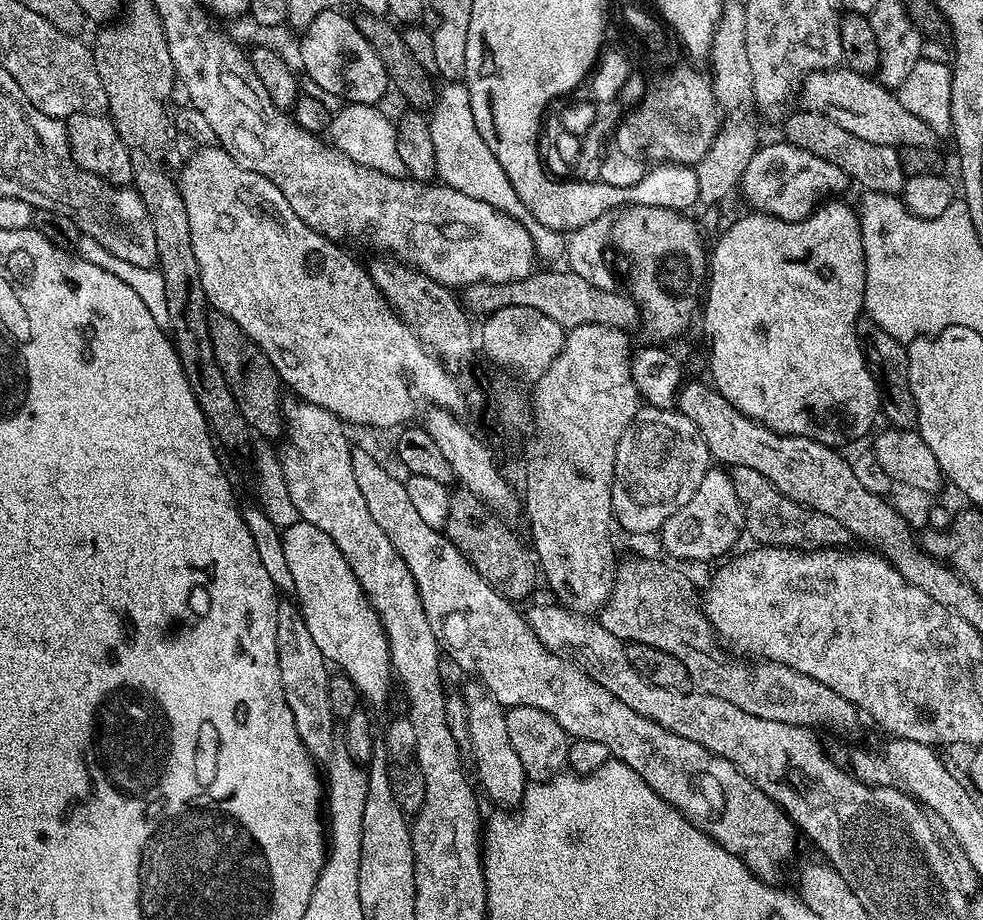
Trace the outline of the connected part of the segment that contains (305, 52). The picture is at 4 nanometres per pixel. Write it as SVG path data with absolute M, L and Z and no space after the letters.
M340 10L323 12L310 22L301 43L304 70L320 87L321 93L340 95L349 104L379 105L380 99L390 92L390 81L382 58L378 58L374 46L366 42L355 19L342 13Z

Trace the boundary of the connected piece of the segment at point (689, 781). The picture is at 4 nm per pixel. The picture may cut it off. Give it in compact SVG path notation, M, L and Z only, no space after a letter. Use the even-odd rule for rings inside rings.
M359 446L353 447L352 465L354 466L354 482L358 482L358 490L362 490L362 498L366 498L366 506L374 520L398 550L400 557L410 566L414 580L420 591L423 609L430 618L430 626L438 633L438 639L445 649L452 651L456 664L464 672L477 672L485 688L492 693L497 702L505 709L518 706L534 706L546 710L560 725L568 731L569 737L590 742L602 742L609 747L611 755L621 760L630 770L634 770L668 804L672 804L696 828L701 828L706 835L716 840L730 854L734 854L749 870L765 882L775 881L780 872L780 863L788 860L796 852L796 823L784 809L771 800L746 774L742 774L726 758L706 750L706 746L698 746L698 742L690 742L690 738L682 738L638 714L619 700L604 684L598 683L593 676L579 663L565 658L559 651L546 648L538 638L538 634L528 624L528 617L519 612L517 605L508 597L503 596L467 558L454 546L441 529L426 526L422 517L414 510L406 494L406 486L401 477L391 476L370 453Z

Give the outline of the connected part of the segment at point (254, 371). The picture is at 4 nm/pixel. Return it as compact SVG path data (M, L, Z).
M219 314L209 315L208 329L210 342L214 342L214 358L234 394L234 402L238 402L238 410L246 418L249 429L256 432L260 438L272 438L285 431L286 421L282 415L280 404L280 388L282 381L280 373L266 358L266 354L253 340L244 333L242 326L234 322L234 318L226 318Z

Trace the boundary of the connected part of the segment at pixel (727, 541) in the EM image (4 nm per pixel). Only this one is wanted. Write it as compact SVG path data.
M712 466L709 467L706 478L702 478L698 490L694 490L694 498L690 498L690 502L686 502L682 510L674 510L674 514L666 518L666 522L659 530L658 539L664 543L665 550L673 556L669 556L673 561L719 561L733 551L731 548L735 546L736 539L739 538L740 532L742 536L745 528L744 508L740 504L738 494L734 494L731 475L723 467Z

